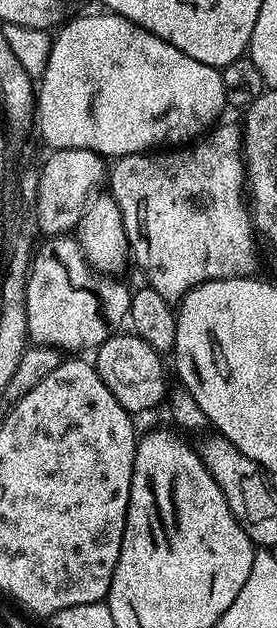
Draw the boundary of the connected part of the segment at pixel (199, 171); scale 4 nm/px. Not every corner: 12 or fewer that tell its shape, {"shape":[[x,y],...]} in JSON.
{"shape":[[242,129],[108,171],[133,262],[174,305],[258,263]]}

